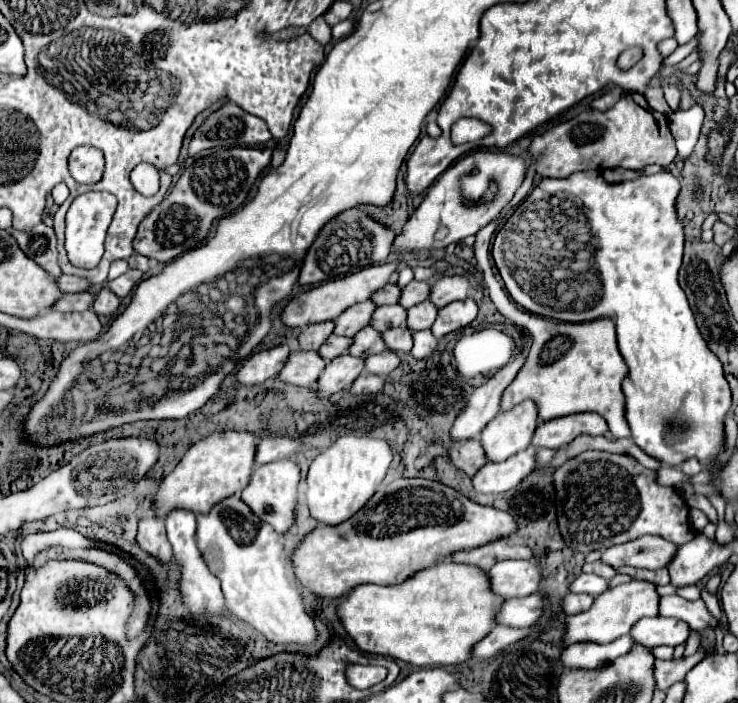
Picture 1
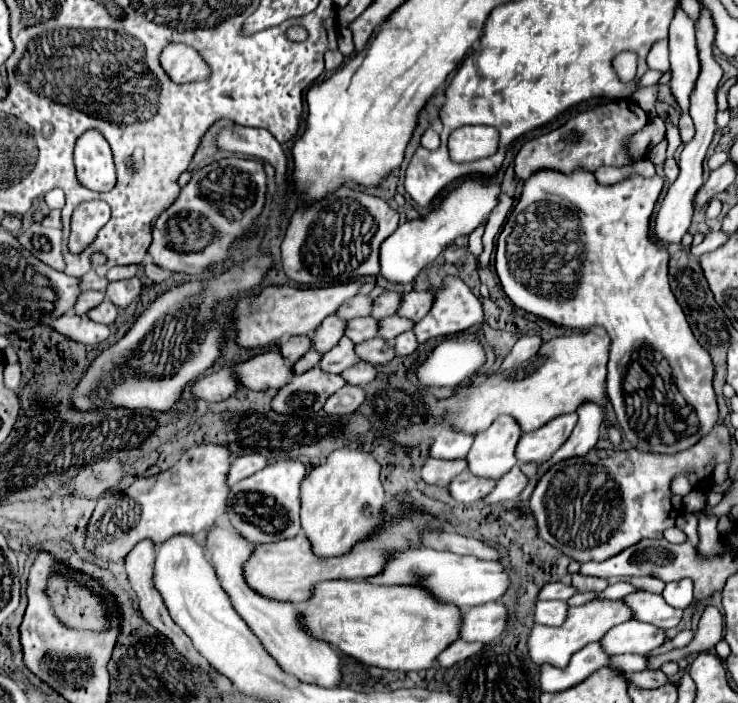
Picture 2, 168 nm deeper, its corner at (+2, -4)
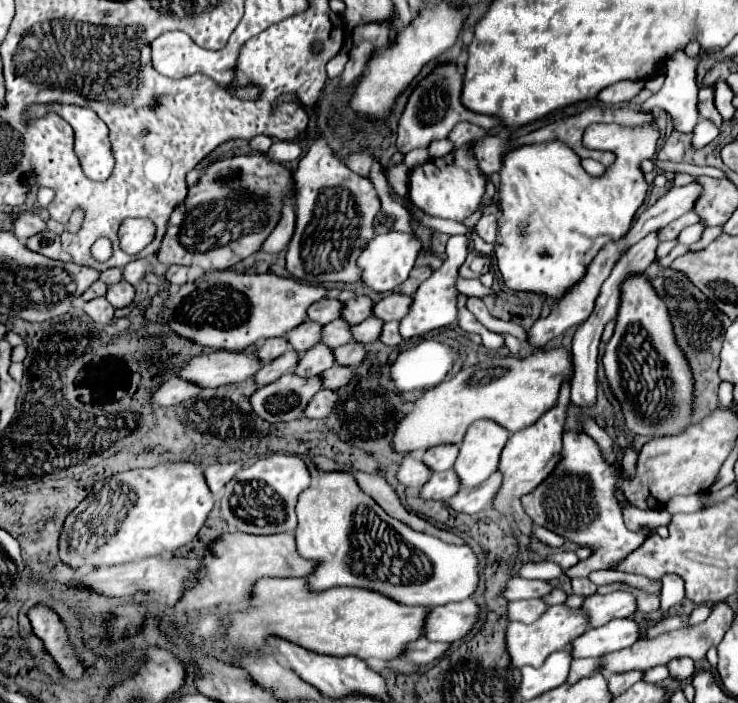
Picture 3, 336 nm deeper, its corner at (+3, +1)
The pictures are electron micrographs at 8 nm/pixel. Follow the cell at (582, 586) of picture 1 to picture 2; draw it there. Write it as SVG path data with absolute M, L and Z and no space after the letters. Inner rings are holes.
M547 583L541 587L541 591L537 593L537 599L561 599L567 601L571 595L575 595L577 591L571 585L563 585L563 583Z

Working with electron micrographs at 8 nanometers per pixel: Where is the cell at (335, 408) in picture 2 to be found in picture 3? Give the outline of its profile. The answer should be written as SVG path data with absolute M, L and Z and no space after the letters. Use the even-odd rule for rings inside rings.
M322 388L314 396L314 400L310 400L310 404L306 406L304 416L308 416L308 418L326 418L334 410L334 404L338 404L338 392Z

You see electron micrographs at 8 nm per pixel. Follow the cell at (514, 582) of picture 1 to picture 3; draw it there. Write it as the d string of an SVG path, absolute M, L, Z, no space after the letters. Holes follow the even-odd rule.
M320 472L316 486L310 486L298 496L296 504L298 552L310 560L322 560L314 574L308 576L312 590L326 590L332 586L358 586L382 592L400 604L408 606L444 606L448 602L462 602L470 598L480 582L478 556L470 546L452 546L436 536L410 530L406 524L388 516L368 494L362 492L350 472Z

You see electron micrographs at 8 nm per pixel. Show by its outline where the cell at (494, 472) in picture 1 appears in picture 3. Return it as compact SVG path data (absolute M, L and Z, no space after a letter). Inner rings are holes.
M446 470L446 472L432 474L432 478L428 480L426 486L422 486L418 496L426 500L450 500L450 496L458 494L460 488L462 488L462 482L458 474L454 470Z

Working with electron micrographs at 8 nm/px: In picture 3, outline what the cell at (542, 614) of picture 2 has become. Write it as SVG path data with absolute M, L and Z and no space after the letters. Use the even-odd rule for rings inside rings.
M532 598L532 600L518 600L508 604L508 616L510 620L518 620L524 624L536 622L550 606L542 598Z

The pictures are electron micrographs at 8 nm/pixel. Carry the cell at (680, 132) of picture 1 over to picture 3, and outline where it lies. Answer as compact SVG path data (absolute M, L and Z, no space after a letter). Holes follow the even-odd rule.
M684 50L674 52L668 58L668 62L666 62L666 82L664 82L664 86L652 98L648 98L642 104L644 110L648 112L654 106L666 106L668 114L672 116L674 128L678 132L692 132L694 126L696 126L696 122L698 122L698 82L696 82L696 70L698 70L698 64L704 58L710 58L710 54L698 54L698 56L690 58Z

